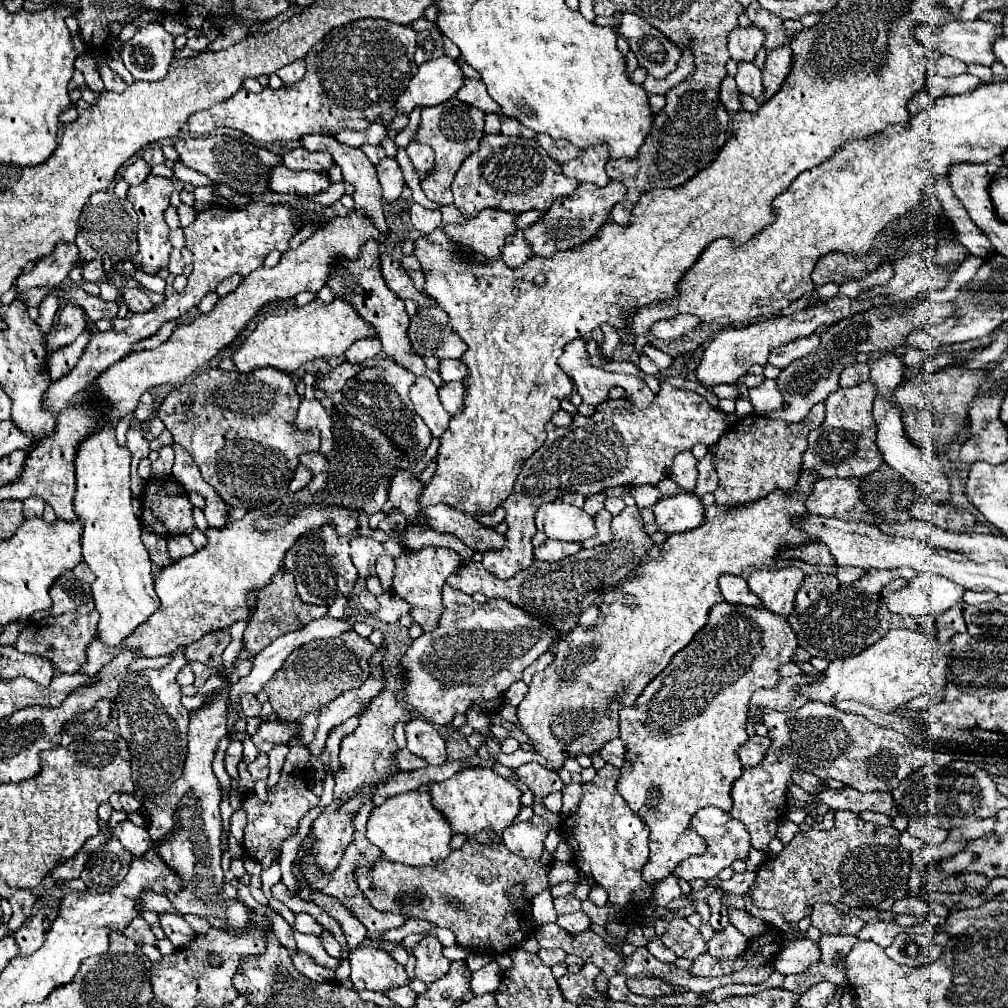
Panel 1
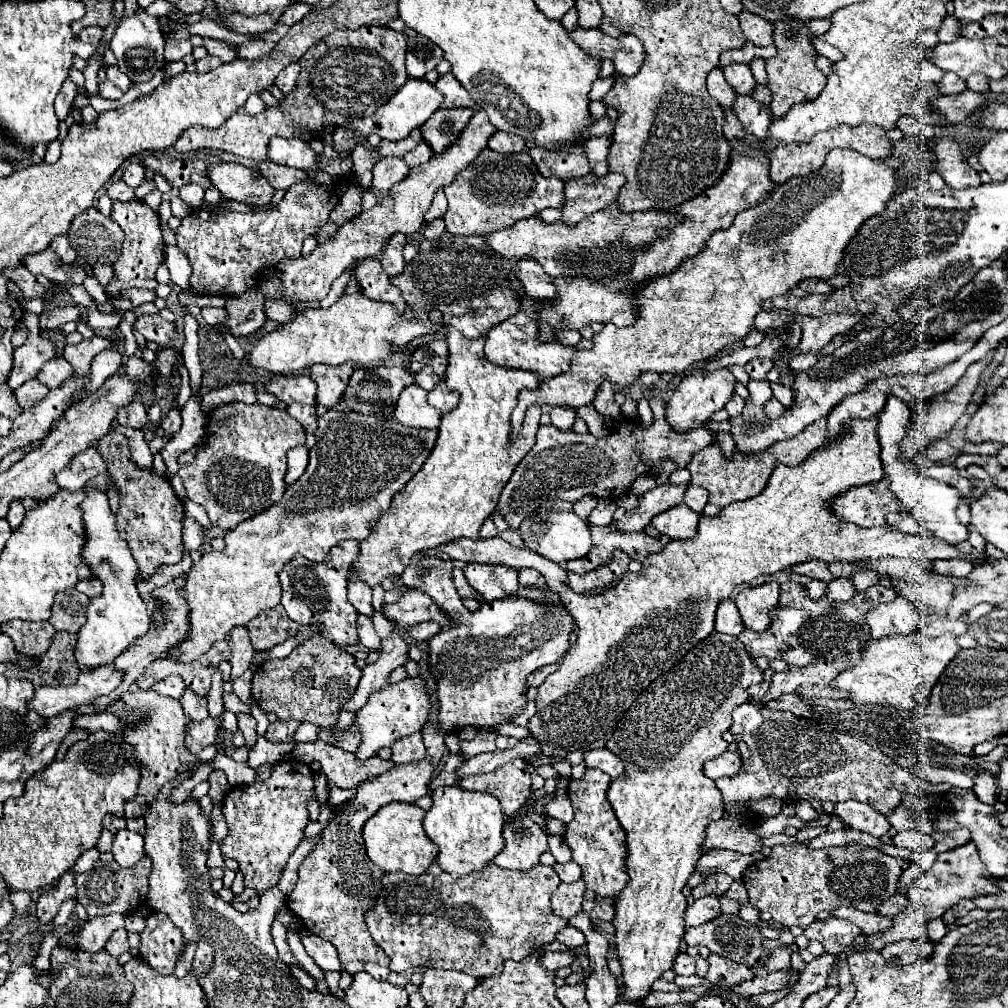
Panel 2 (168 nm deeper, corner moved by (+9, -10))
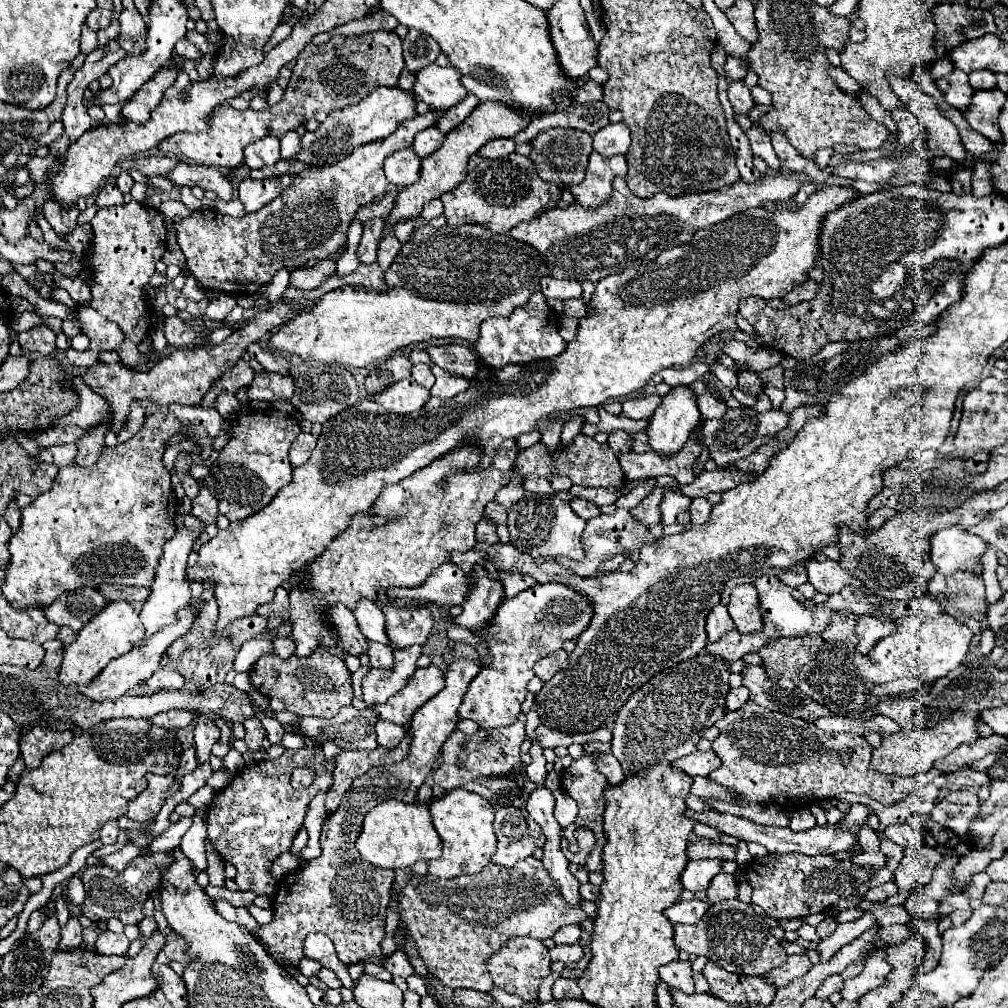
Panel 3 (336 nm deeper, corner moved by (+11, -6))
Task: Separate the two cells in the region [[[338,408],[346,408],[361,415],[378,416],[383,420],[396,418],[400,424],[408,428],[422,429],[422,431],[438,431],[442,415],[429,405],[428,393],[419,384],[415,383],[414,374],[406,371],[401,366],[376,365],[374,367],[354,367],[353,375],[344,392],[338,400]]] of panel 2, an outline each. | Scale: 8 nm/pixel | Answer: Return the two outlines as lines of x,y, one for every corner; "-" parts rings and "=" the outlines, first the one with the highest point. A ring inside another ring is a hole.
376,365
374,367
354,367
353,375
344,392
338,400
338,408
346,408
361,415
378,416
383,420
394,418
394,410
399,396
405,388
415,383
414,374
401,366
=
410,384
401,392
394,418
408,428
438,431
442,415
429,405
428,393
419,384

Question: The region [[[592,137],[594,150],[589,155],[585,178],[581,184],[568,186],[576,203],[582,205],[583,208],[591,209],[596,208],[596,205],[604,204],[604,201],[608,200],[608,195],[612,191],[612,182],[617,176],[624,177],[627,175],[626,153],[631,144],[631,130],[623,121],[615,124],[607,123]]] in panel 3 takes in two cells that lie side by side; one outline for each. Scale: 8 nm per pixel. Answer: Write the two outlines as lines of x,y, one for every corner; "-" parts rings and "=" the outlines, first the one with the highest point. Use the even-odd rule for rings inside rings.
625,122
607,125
593,137
593,149
602,156
626,155
631,144
631,130
=
593,150
589,155
583,182
568,187
576,203
583,208
596,208
596,205
604,204
604,201
608,200
614,179
617,176
626,176
627,172
626,155
607,157

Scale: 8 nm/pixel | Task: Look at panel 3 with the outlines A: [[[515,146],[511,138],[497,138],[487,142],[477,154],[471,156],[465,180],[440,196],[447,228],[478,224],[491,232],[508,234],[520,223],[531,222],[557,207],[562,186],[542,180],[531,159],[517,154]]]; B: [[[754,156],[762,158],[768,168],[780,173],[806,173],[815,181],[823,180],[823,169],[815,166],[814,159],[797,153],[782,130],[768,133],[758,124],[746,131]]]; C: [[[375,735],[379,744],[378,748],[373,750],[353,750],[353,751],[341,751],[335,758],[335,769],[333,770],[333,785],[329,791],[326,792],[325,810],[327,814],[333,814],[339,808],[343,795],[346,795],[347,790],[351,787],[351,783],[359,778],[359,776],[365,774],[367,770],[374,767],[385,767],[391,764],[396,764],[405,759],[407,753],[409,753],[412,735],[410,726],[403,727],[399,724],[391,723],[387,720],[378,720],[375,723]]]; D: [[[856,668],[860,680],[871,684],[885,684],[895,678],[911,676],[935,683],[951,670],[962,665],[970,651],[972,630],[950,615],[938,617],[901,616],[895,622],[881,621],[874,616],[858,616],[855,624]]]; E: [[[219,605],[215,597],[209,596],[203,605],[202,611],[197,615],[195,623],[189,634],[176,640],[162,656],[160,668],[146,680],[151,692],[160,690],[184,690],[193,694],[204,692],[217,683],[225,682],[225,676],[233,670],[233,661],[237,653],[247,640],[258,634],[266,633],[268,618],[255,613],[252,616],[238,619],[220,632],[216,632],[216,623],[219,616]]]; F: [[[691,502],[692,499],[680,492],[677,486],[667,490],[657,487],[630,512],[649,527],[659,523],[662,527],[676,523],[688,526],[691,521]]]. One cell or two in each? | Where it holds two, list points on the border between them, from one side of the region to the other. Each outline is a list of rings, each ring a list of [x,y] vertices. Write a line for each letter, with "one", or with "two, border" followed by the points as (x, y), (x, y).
A: two, border (514, 151), (505, 157), (497, 159), (483, 158), (477, 155)
B: two, border (769, 133), (772, 148), (780, 161), (780, 171)
C: two, border (405, 727), (403, 738), (394, 747), (379, 746)
D: two, border (895, 632), (885, 635), (866, 655), (862, 655), (859, 652), (856, 653)
E: two, border (160, 667), (163, 666), (176, 671), (183, 678), (183, 689)
F: two, border (665, 490), (662, 493), (659, 505), (660, 522)

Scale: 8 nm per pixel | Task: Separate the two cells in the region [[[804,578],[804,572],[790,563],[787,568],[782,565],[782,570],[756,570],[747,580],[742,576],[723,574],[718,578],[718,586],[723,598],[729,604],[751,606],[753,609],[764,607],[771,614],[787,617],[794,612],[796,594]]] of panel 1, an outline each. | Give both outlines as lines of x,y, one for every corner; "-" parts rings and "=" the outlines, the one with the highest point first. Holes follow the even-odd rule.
790,563
787,568
782,565
782,570
756,570
748,576
746,582
750,591
760,598
762,607
771,614
787,617
794,612
796,594
804,578
804,572
=
723,574
718,578
718,586
723,598
729,604
751,606
753,609
762,608
760,598
750,591
748,583
742,576

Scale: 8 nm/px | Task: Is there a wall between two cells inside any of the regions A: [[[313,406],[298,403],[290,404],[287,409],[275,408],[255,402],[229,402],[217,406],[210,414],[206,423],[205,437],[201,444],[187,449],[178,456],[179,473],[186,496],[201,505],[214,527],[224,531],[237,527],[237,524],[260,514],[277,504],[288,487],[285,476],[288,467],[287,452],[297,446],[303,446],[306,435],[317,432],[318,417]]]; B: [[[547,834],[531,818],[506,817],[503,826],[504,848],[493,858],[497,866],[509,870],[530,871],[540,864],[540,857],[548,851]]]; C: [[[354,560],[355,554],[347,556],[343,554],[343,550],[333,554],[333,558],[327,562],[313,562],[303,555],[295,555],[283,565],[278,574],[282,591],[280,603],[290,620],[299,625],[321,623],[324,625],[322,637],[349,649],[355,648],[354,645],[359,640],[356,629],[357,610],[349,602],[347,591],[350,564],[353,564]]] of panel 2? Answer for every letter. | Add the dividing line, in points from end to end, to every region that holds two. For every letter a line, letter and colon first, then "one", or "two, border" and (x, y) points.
A: two, border (286, 409), (304, 428), (306, 434)
B: one
C: one

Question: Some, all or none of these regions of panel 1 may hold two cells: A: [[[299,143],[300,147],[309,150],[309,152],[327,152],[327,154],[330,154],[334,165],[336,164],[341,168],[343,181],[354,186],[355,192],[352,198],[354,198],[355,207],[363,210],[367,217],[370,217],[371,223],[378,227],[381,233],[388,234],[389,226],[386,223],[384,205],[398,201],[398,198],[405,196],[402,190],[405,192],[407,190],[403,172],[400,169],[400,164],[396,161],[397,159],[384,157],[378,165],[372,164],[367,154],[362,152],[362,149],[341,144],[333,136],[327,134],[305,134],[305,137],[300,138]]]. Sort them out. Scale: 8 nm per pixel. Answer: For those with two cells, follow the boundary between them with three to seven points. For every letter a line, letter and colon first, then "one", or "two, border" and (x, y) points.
A: two, border (375, 165), (375, 172), (382, 191), (382, 200), (385, 204)

